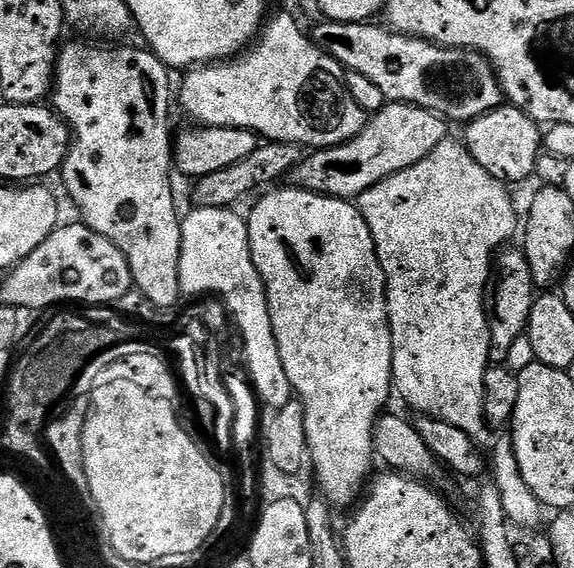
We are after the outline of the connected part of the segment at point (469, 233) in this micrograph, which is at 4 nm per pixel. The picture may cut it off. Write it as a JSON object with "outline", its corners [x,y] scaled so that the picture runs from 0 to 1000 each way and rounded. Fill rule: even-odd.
{"outline":[[[775,243],[770,252],[758,255],[758,262],[751,262],[751,269],[744,269],[744,276],[737,276],[737,283],[730,283],[730,290],[716,290],[716,298],[702,298],[702,305],[688,305],[681,312],[674,312],[674,319],[660,319],[660,326],[653,326],[639,340],[632,340],[622,352],[622,366],[629,371],[632,389],[639,389],[639,396],[646,403],[646,417],[653,424],[653,438],[660,460],[671,475],[671,514],[674,516],[674,544],[678,546],[678,577],[681,579],[681,593],[685,595],[685,680],[690,694],[699,694],[699,702],[713,717],[726,722],[728,732],[749,731],[765,741],[779,741],[779,748],[793,748],[793,755],[807,755],[807,762],[814,762],[814,769],[821,769],[833,783],[843,782],[843,773],[855,764],[854,754],[845,743],[845,653],[855,644],[852,637],[852,549],[848,546],[848,514],[855,505],[855,479],[862,470],[862,451],[868,442],[875,440],[889,426],[887,421],[894,412],[904,407],[904,379],[901,386],[901,364],[894,359],[894,350],[887,345],[889,331],[882,327],[875,317],[855,312],[855,305],[848,305],[848,298],[841,298],[841,290],[834,290],[834,283],[828,283],[828,276],[821,276],[821,269],[812,262],[808,250],[801,243]]]}

